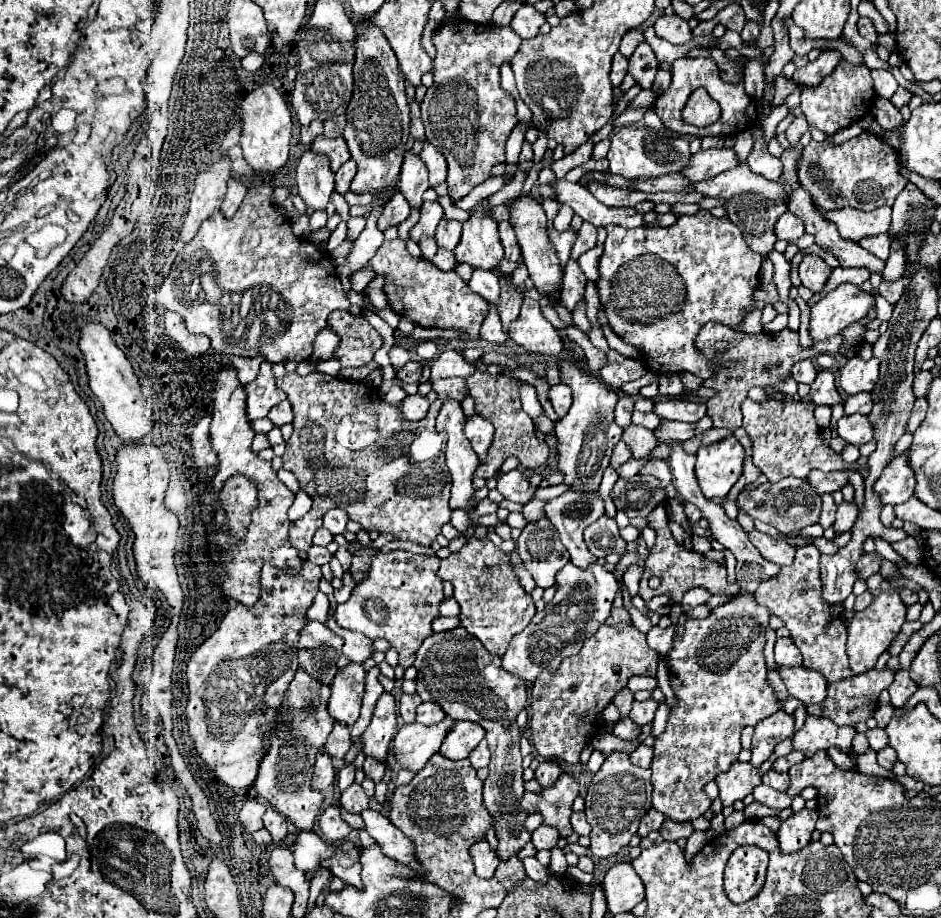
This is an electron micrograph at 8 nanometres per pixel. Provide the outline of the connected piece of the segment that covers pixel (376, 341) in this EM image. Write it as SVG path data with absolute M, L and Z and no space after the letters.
M336 310L328 316L328 324L340 336L340 344L334 352L334 356L340 358L344 368L348 368L348 366L358 368L358 366L368 364L374 358L374 352L382 346L382 336L366 322L364 316L352 316L348 310Z

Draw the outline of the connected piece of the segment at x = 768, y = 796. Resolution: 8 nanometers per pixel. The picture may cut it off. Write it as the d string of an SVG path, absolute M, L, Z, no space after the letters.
M764 784L756 786L752 794L754 794L754 800L756 800L756 802L760 802L760 804L764 804L764 806L770 806L770 808L774 808L774 810L790 808L790 802L792 802L792 798L790 798L788 794L778 792L778 790L772 790L772 788L764 786Z

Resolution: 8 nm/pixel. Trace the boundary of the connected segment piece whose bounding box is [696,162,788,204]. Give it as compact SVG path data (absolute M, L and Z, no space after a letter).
M740 162L734 170L718 174L716 178L696 182L696 192L702 192L704 196L718 196L718 198L732 198L736 194L752 192L752 194L762 194L764 198L770 200L784 198L784 204L788 202L788 190L780 182L768 180L762 174L752 172L746 162Z

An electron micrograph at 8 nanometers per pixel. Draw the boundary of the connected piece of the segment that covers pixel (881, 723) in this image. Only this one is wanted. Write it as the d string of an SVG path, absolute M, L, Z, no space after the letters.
M879 703L876 712L874 712L874 718L877 721L877 726L880 728L885 728L890 722L890 718L893 714L893 707L890 703Z

